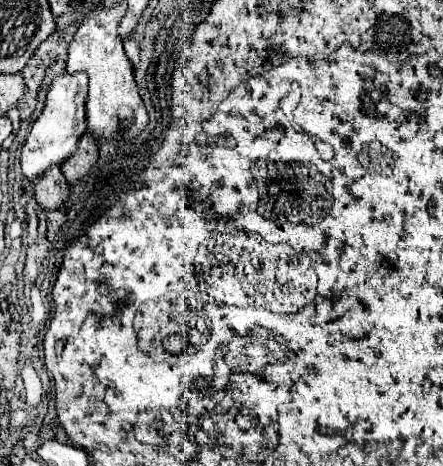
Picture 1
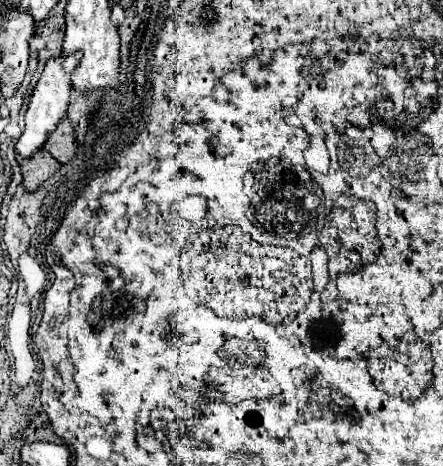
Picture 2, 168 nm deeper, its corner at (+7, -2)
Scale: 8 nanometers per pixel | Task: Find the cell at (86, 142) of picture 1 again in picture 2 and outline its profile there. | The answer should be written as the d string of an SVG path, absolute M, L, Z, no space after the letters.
M68 117L52 131L52 135L48 135L46 149L52 153L52 157L60 165L66 165L74 159L74 155L76 155L76 135L74 135L74 127L68 121Z

